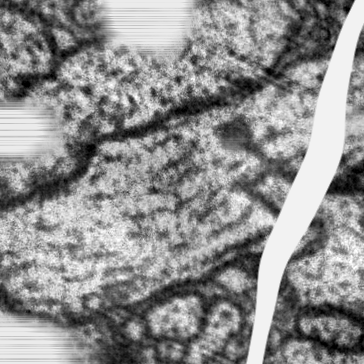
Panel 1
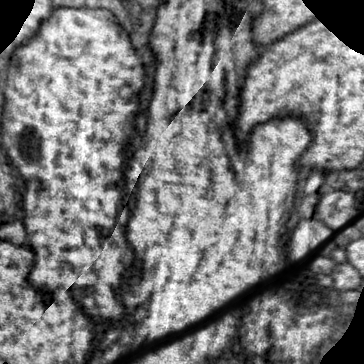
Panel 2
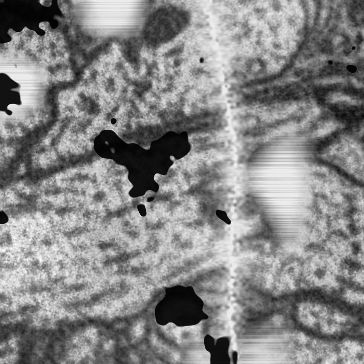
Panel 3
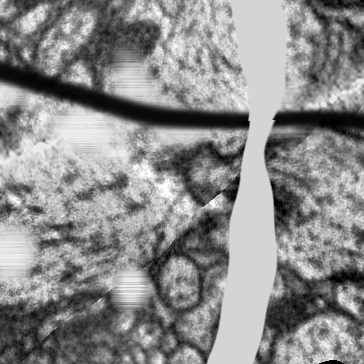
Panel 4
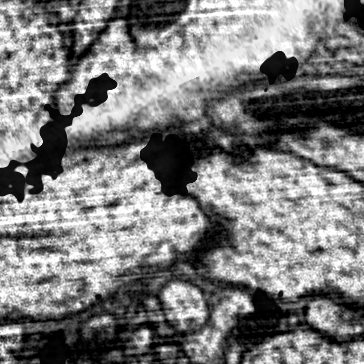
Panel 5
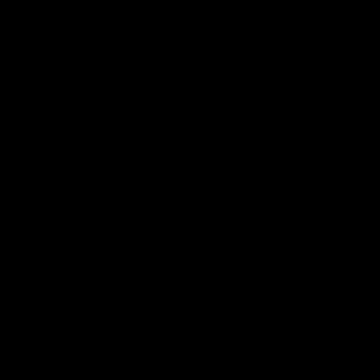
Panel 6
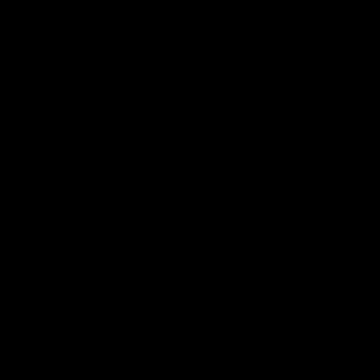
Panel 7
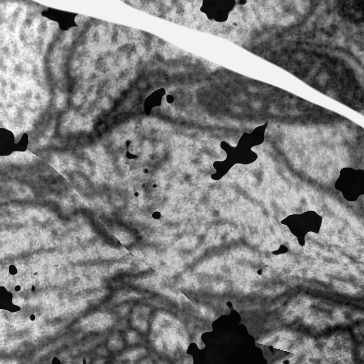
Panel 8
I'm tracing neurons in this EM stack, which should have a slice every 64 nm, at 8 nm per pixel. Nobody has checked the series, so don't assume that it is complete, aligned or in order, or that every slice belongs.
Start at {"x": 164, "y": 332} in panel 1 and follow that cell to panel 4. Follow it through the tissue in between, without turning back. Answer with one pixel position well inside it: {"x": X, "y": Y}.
{"x": 179, "y": 282}

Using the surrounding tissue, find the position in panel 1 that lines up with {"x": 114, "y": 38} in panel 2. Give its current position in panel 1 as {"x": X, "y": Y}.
{"x": 281, "y": 36}

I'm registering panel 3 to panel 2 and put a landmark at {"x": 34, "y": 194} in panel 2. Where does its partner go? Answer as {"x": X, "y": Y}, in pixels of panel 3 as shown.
{"x": 121, "y": 53}

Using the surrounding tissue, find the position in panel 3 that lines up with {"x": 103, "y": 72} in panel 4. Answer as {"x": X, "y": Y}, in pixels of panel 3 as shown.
{"x": 143, "y": 45}

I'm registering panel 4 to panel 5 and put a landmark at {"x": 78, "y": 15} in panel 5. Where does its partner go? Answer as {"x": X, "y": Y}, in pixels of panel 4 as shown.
{"x": 41, "y": 49}

